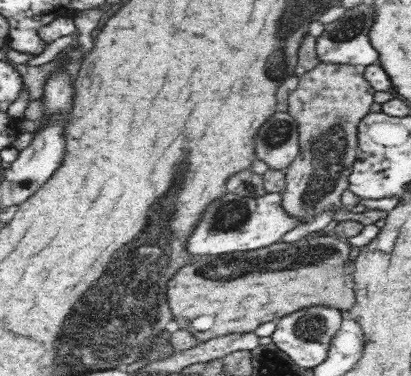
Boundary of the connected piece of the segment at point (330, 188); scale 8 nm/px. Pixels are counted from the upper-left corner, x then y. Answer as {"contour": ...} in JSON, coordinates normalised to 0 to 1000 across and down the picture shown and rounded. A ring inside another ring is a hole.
{"contour":[[[776,165],[762,184],[727,205],[727,226],[703,253],[703,303],[727,330],[727,388],[732,407],[696,444],[696,500],[686,508],[686,543],[698,566],[732,580],[737,596],[796,559],[832,551],[830,516],[844,505],[854,444],[864,436],[871,391],[873,327],[903,298],[910,274],[912,234],[893,218],[886,176],[852,168]]]}

